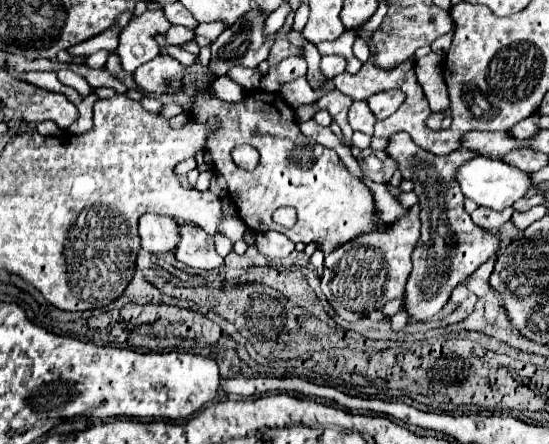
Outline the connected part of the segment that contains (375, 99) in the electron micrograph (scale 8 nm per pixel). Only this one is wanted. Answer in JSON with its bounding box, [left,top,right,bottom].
[368,90,406,120]

